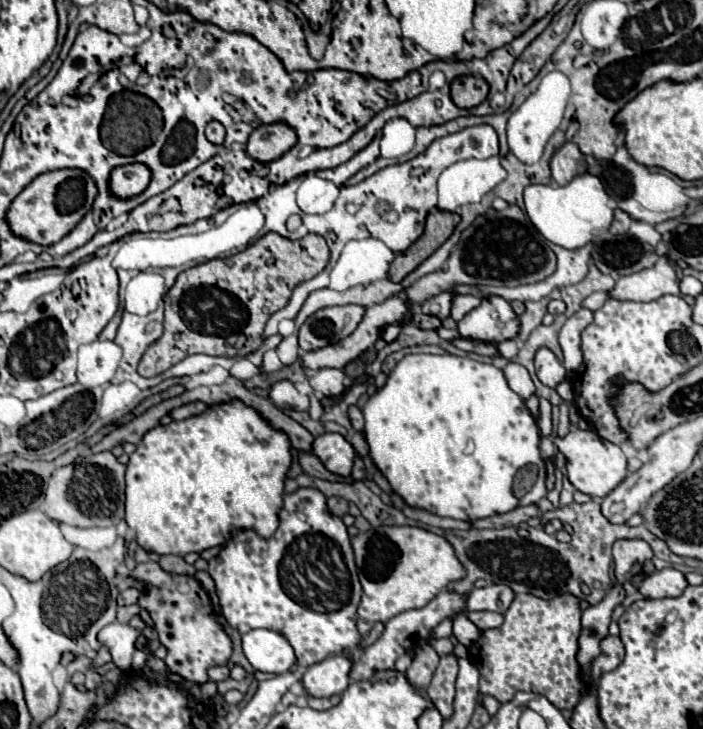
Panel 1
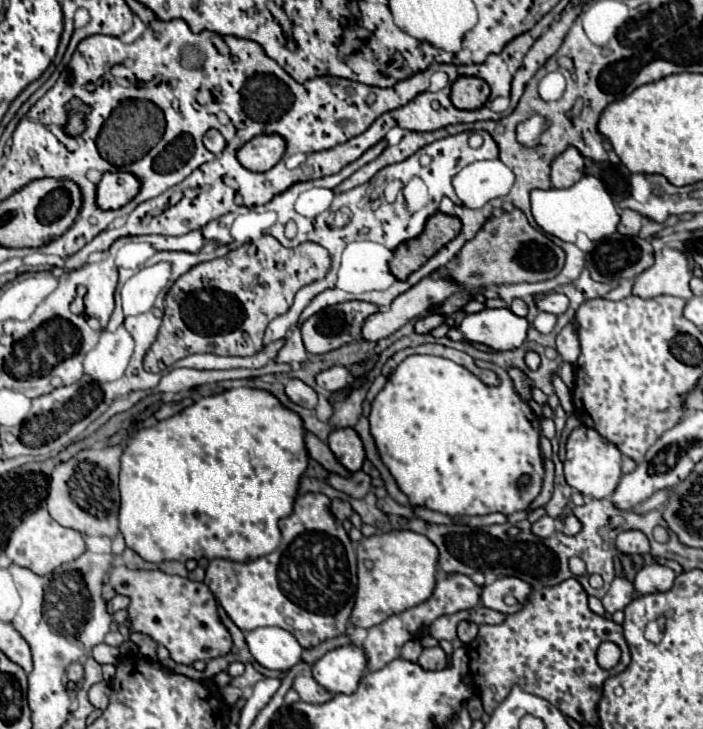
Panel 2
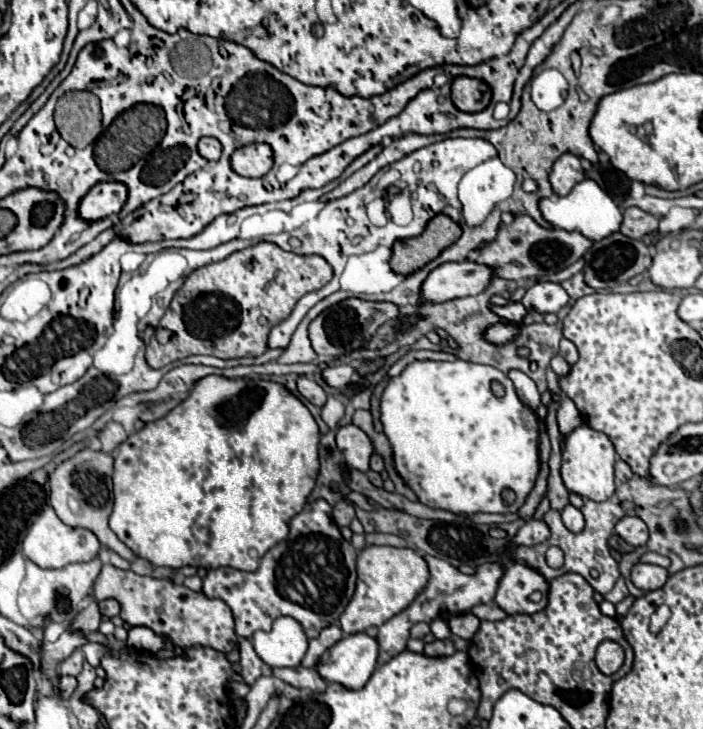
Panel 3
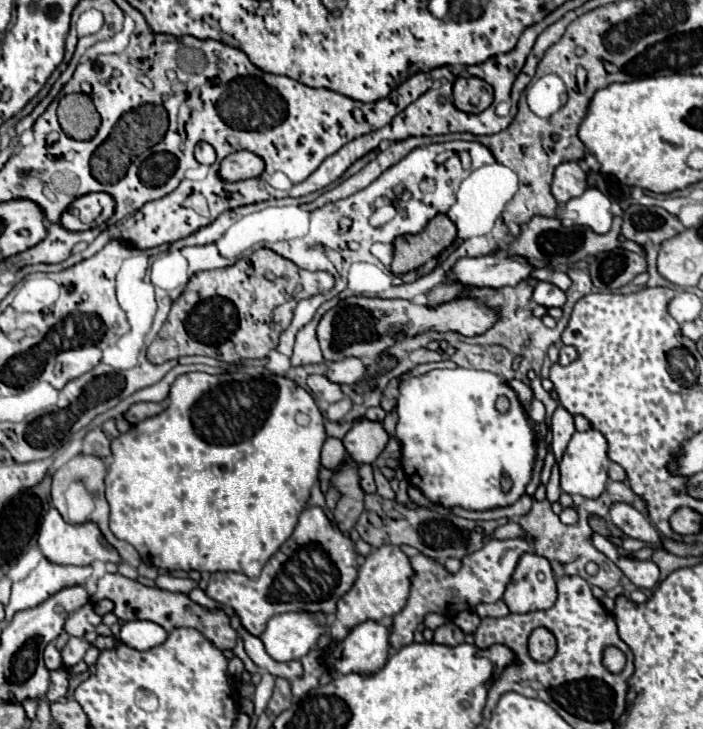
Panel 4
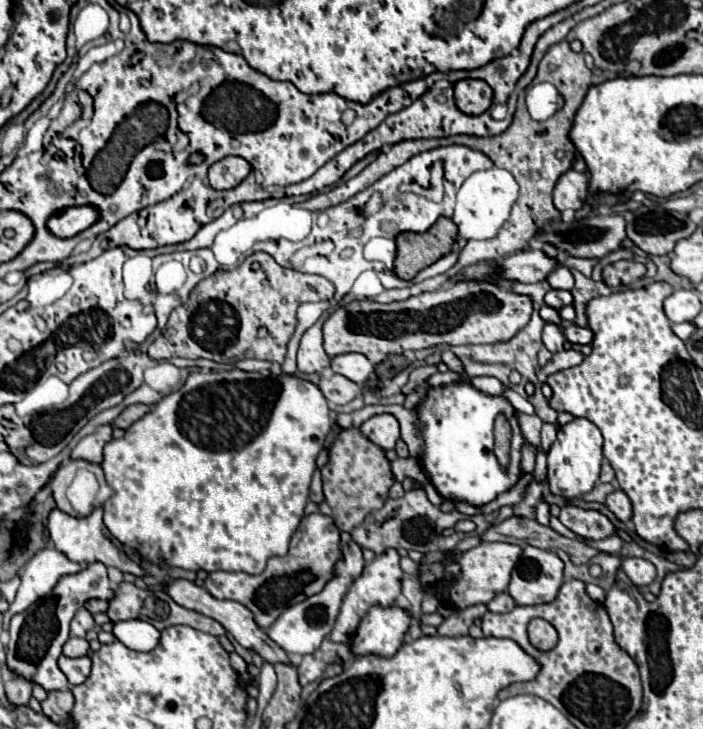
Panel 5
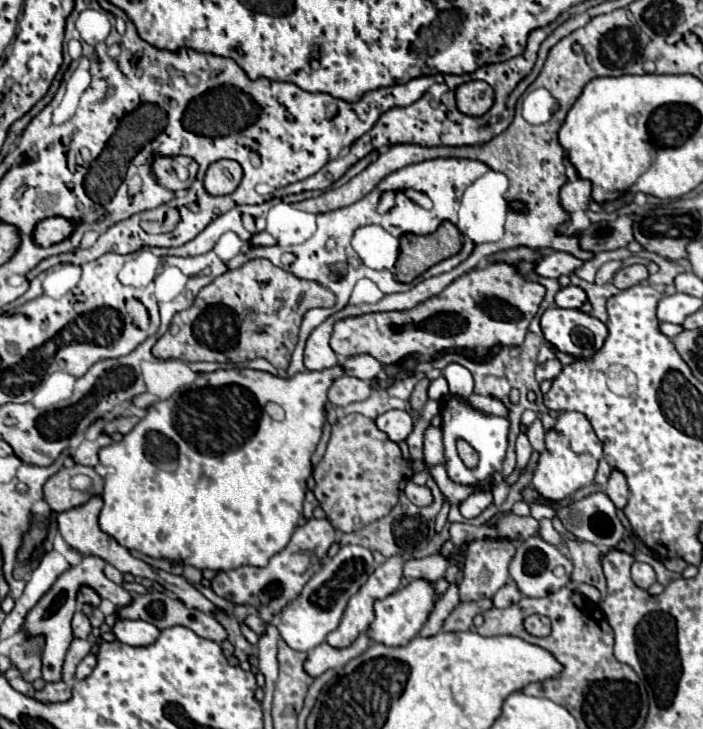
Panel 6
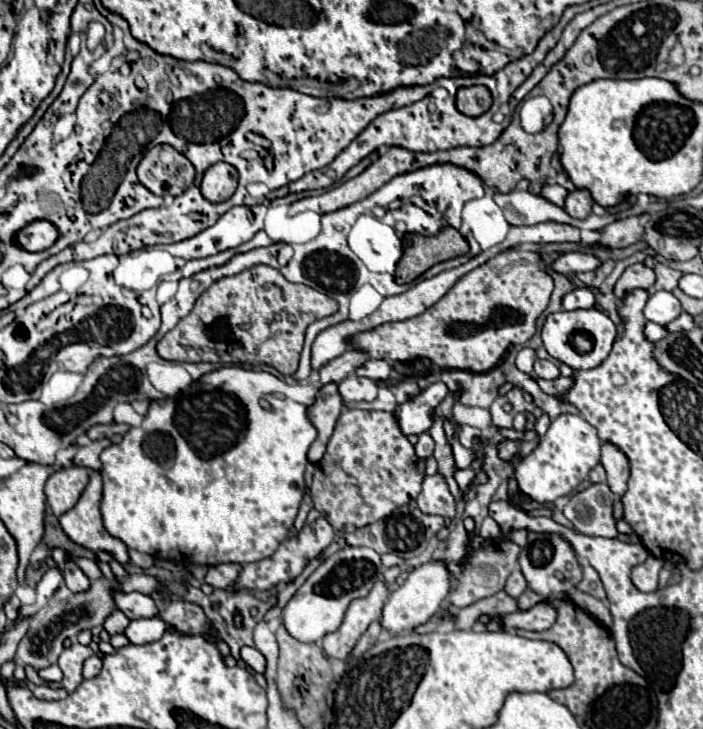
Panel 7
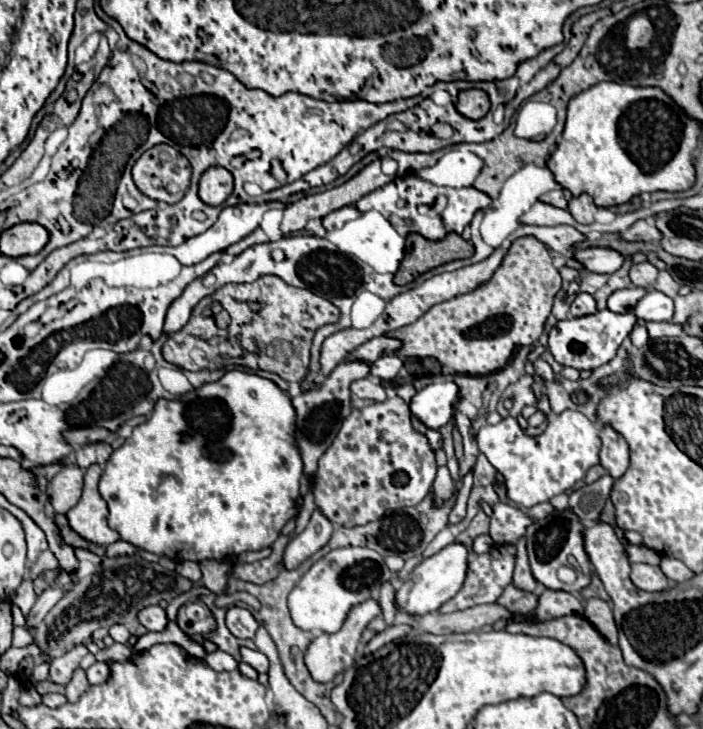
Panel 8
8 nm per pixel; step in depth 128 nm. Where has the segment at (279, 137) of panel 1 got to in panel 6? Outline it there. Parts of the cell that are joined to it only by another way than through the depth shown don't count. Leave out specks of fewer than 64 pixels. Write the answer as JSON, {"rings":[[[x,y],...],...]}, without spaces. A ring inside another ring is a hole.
{"rings":[[[218,160],[210,164],[206,178],[204,178],[204,188],[212,196],[226,196],[232,194],[242,180],[242,168],[234,160]]]}

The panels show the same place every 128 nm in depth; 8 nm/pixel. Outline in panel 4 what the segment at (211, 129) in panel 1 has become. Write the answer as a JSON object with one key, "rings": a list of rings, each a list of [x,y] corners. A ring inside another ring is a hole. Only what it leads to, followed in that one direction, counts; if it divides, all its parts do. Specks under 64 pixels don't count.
{"rings":[[[200,142],[196,145],[194,156],[200,164],[211,165],[212,162],[216,160],[216,154],[214,154],[214,150],[212,150],[208,144],[204,144],[204,142]]]}

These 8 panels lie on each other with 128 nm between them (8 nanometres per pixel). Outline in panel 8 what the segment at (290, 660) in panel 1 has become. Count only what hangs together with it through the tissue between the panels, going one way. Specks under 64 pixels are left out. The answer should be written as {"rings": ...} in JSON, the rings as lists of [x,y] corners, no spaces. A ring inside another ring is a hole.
{"rings":[[[360,546],[336,548],[314,562],[290,592],[288,608],[292,620],[298,628],[308,632],[338,632],[350,608],[372,598],[372,592],[380,590],[382,584],[390,582],[392,578],[394,574],[378,552]]]}

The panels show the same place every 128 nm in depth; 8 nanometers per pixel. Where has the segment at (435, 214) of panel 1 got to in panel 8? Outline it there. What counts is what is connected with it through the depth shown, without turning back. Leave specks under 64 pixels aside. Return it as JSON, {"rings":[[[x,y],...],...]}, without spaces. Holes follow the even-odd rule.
{"rings":[[[410,234],[406,238],[406,256],[400,262],[398,272],[394,274],[396,284],[410,284],[420,274],[442,266],[446,262],[458,258],[470,258],[474,254],[474,246],[462,240],[458,234],[448,234],[444,240],[432,242],[422,238],[420,234]]]}

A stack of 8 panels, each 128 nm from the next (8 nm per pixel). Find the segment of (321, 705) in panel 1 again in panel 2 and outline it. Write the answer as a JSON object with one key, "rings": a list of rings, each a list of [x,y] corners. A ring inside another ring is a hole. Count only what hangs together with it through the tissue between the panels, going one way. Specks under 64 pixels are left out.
{"rings":[[[306,674],[296,676],[294,682],[292,682],[292,688],[300,694],[300,698],[302,698],[304,702],[322,704],[322,702],[326,702],[326,700],[332,698],[332,694],[330,694],[326,688],[318,686],[318,682],[314,682],[314,678],[312,678],[312,676],[306,676]]]}

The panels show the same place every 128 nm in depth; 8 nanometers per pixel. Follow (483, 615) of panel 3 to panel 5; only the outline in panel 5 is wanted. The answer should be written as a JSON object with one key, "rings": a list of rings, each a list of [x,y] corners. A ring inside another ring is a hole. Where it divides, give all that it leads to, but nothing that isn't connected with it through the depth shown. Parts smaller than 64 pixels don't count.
{"rings":[[[508,592],[496,594],[496,596],[488,602],[488,610],[492,610],[492,612],[510,612],[514,606],[516,606],[516,602],[514,602],[514,598],[510,598]]]}

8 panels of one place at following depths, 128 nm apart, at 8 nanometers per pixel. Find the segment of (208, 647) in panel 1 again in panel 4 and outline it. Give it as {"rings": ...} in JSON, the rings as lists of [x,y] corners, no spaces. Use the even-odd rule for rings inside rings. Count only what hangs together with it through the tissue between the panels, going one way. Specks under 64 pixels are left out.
{"rings":[[[106,574],[98,580],[96,584],[96,594],[92,594],[92,602],[108,598],[114,602],[114,614],[122,620],[150,620],[156,622],[158,626],[162,626],[164,630],[172,630],[178,626],[188,626],[188,628],[196,628],[198,632],[202,632],[214,646],[218,646],[220,650],[232,650],[236,644],[238,634],[234,632],[234,628],[230,626],[228,614],[224,610],[218,612],[208,612],[206,608],[194,604],[186,594],[174,594],[174,592],[166,592],[160,588],[148,588],[136,580],[124,578],[122,574]]]}

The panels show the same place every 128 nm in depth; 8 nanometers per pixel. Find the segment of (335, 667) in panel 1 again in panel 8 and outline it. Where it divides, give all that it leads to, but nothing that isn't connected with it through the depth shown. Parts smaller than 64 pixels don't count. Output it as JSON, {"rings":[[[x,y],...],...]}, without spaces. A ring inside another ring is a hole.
{"rings":[[[454,542],[446,548],[442,548],[438,554],[424,558],[414,568],[410,578],[396,592],[396,602],[408,614],[436,612],[446,600],[450,600],[462,588],[462,582],[466,578],[466,570],[468,570],[468,548],[460,542]]]}

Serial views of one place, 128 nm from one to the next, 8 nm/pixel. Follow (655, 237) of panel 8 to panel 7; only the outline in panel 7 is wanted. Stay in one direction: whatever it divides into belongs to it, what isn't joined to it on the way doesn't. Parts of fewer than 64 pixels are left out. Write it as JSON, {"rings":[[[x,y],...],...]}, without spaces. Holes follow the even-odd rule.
{"rings":[[[630,216],[624,220],[616,220],[600,230],[598,244],[610,248],[626,248],[634,242],[642,240],[642,226],[638,216]]]}

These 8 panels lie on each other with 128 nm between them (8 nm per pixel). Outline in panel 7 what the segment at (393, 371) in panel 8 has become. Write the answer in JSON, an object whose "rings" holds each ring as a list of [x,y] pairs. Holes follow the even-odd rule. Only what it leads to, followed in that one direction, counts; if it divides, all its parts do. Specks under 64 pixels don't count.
{"rings":[[[370,358],[366,364],[362,364],[356,370],[358,376],[366,376],[370,380],[386,380],[390,372],[392,372],[392,366],[386,360],[374,360],[374,358]]]}

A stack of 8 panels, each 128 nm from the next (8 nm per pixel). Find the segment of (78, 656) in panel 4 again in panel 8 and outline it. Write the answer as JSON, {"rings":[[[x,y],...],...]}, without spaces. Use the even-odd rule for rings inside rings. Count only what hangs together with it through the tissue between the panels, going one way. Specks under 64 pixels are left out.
{"rings":[[[78,668],[70,680],[70,684],[66,686],[66,698],[68,702],[78,702],[78,698],[90,688],[90,682],[86,680],[86,674]]]}

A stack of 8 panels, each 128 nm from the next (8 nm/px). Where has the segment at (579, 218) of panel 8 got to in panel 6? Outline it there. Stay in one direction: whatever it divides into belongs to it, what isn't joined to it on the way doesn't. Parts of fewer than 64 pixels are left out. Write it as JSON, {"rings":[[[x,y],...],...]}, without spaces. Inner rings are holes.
{"rings":[[[574,180],[566,182],[560,190],[560,204],[566,212],[576,212],[576,210],[588,210],[590,204],[590,182],[588,180]]]}

